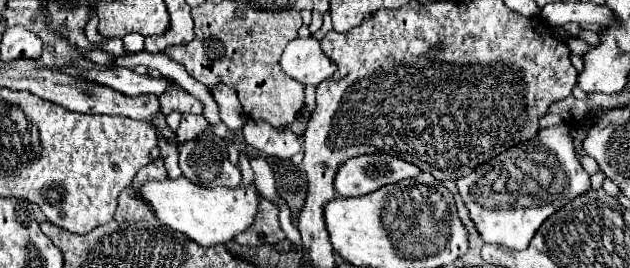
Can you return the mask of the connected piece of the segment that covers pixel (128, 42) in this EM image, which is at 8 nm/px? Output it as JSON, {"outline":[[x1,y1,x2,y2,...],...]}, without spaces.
{"outline":[[129,33,125,39,123,39,123,45,129,53,137,53,143,49,143,37,137,35,137,33]]}

